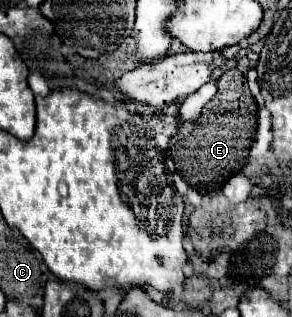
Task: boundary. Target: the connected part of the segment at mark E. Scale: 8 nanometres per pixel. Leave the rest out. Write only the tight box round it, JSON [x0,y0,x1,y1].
[169,58,257,194]

